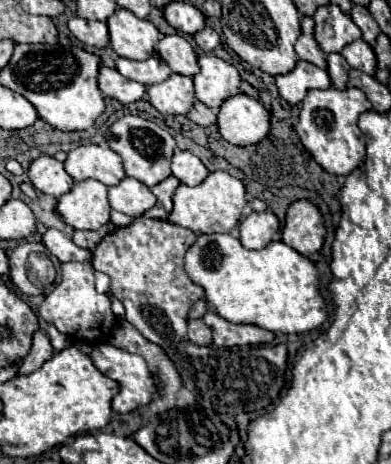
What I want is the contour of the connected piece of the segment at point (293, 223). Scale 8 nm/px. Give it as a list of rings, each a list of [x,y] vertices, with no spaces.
[[[305,199],[295,201],[287,209],[287,219],[285,219],[281,237],[283,237],[283,243],[287,243],[289,247],[293,247],[297,253],[305,257],[309,257],[311,253],[317,253],[325,237],[321,211]]]

